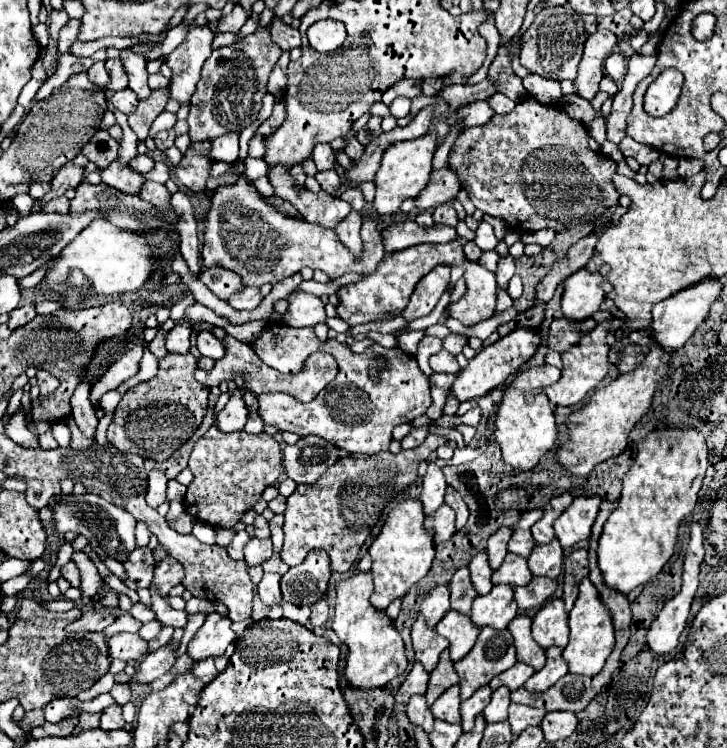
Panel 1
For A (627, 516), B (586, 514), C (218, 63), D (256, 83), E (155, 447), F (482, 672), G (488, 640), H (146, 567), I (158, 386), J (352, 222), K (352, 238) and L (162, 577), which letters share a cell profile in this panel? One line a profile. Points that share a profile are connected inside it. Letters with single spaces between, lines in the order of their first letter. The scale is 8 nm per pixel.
A
B
C D
E I
F G
H
J K
L

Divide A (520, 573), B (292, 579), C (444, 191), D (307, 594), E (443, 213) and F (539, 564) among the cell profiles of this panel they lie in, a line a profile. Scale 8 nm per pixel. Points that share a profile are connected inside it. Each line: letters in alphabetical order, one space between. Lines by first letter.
A
B D
C
E
F

